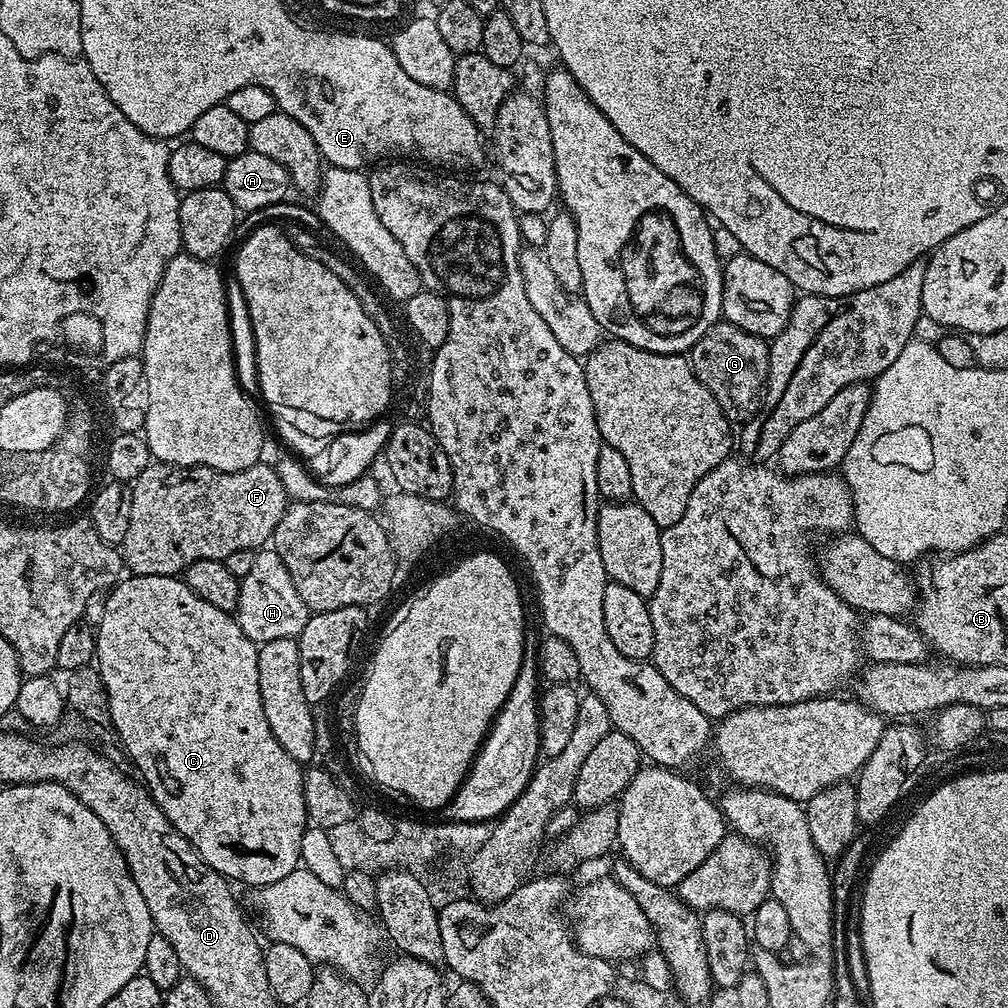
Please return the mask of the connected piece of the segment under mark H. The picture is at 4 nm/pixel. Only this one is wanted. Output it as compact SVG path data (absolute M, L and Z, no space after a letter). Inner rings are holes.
M257 551L252 568L245 576L239 577L239 581L240 593L234 615L246 638L250 638L258 646L274 642L274 638L299 638L308 621L310 610L302 602L298 590L294 590L290 570L286 570L286 562L282 562L276 551Z

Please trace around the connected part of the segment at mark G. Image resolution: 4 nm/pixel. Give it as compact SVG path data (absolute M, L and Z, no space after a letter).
M727 322L710 326L690 349L690 363L698 382L714 394L728 421L747 422L761 407L762 393L768 382L769 351L770 344L765 337L755 336Z

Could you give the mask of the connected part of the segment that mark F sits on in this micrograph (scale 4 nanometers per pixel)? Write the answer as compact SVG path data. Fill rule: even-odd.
M153 462L146 466L146 470L142 470L142 474L138 474L138 478L131 485L132 501L130 502L130 527L126 529L126 538L122 545L122 564L127 571L133 576L174 576L179 577L185 568L188 568L194 562L199 560L222 560L230 554L234 554L234 550L260 550L271 541L272 536L276 533L278 522L282 518L282 514L289 506L290 499L283 489L279 474L271 463L261 462L250 466L244 472L219 472L213 468L179 468L177 464L162 464Z

